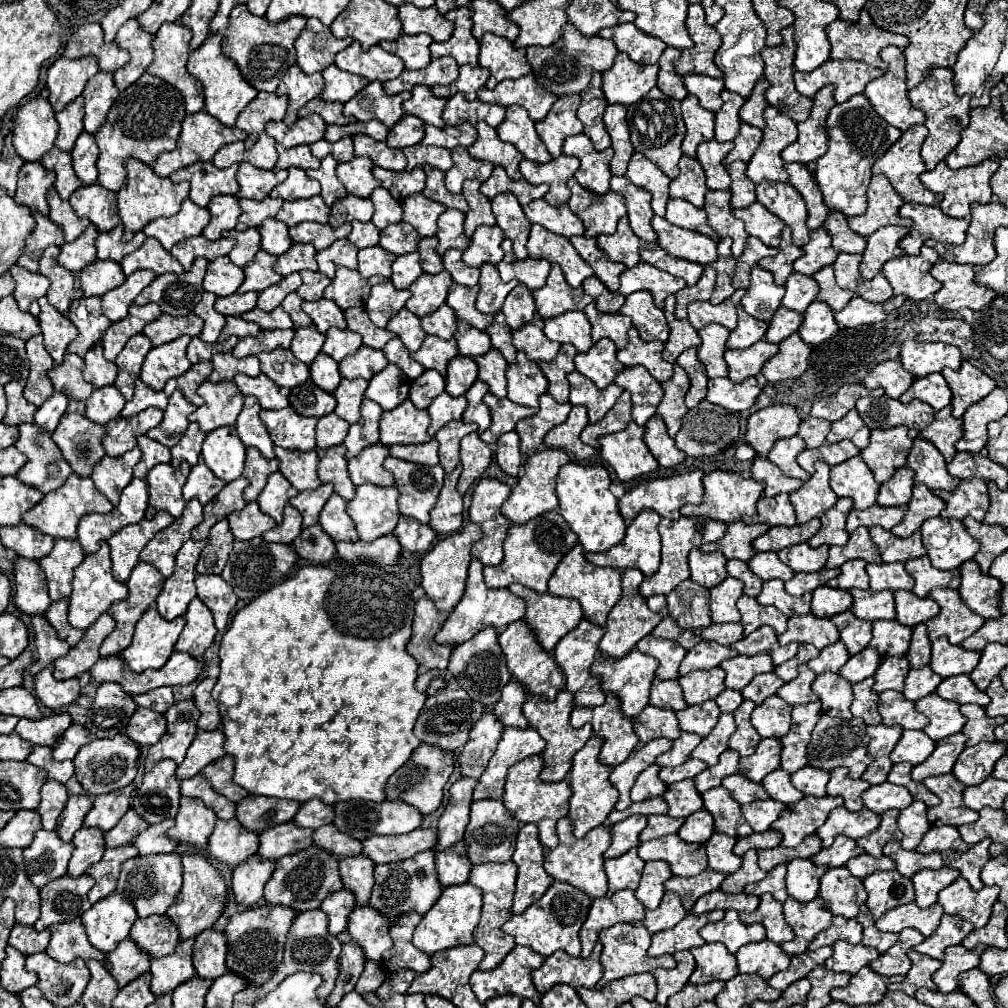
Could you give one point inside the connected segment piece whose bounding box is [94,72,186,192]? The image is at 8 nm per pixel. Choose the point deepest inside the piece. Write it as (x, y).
(144, 121)

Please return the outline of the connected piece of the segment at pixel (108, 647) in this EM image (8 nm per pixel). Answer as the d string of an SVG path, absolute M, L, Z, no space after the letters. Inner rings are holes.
M138 562L138 564L134 566L134 570L132 570L132 574L130 574L130 580L128 580L128 584L126 584L126 586L128 586L128 598L110 606L110 614L112 614L114 620L116 620L116 628L114 628L114 632L102 642L102 646L100 646L100 656L104 656L104 658L106 658L106 656L120 656L122 650L130 646L132 636L134 636L134 626L136 626L136 622L140 620L140 616L142 616L150 606L154 606L154 602L156 602L156 598L158 598L158 594L160 594L160 590L162 590L162 584L164 584L164 576L162 576L154 566L150 566L150 564L146 564L146 562Z

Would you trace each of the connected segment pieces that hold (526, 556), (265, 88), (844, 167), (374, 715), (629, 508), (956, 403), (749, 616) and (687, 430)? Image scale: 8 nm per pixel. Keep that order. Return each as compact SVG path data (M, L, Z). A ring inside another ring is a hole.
M558 510L546 512L526 524L510 526L508 536L504 540L504 560L498 566L486 566L484 568L484 582L488 588L506 588L514 582L536 590L546 592L546 582L564 558L568 550L572 550L578 544L578 538L574 532L570 532L570 526L564 522L564 518L558 514Z
M240 4L230 14L230 26L226 28L224 40L222 40L222 52L226 58L234 60L242 78L250 86L254 86L258 92L276 92L282 80L282 74L286 74L286 70L296 64L294 40L304 30L304 24L306 20L302 16L288 18L280 24L270 24L266 18L250 14L248 8Z
M864 94L852 96L844 104L836 104L828 114L828 152L816 162L816 182L822 190L824 204L844 216L858 216L866 212L866 188L870 184L870 168L898 138L900 130L884 122L870 106Z
M356 562L356 564L342 564L342 566L304 566L300 568L292 578L284 580L282 584L270 588L268 592L264 592L260 598L256 598L254 602L250 602L248 606L244 606L242 610L236 612L234 620L232 620L232 626L228 628L228 632L224 634L222 638L222 644L220 644L220 676L218 676L218 682L212 690L212 696L218 702L220 716L222 716L222 732L226 734L226 742L224 742L224 750L234 758L234 782L242 788L246 788L250 794L260 794L260 796L272 796L272 798L286 798L286 800L296 800L300 804L312 800L312 798L318 798L330 806L338 804L338 802L346 802L346 800L372 800L372 802L382 802L386 800L386 792L384 792L384 786L386 786L386 780L410 758L412 750L420 744L420 740L414 736L412 728L416 724L416 718L418 718L418 712L420 708L424 706L424 700L426 696L420 694L416 688L414 688L414 680L416 680L416 670L418 670L418 664L416 660L406 652L406 642L410 640L410 626L412 626L412 618L414 618L414 600L410 598L410 590L400 582L400 578L388 574L384 568L378 568L378 566L370 566L366 562Z
M688 472L688 474L680 474L680 476L670 476L670 478L658 478L652 482L644 482L636 488L632 488L630 492L626 492L620 500L618 500L618 508L620 508L620 516L626 522L632 522L634 516L638 516L644 508L650 508L654 512L658 512L662 518L668 520L678 520L680 518L680 508L684 504L698 504L702 502L702 472Z
M962 362L960 370L942 370L950 390L952 390L952 416L962 418L962 414L976 404L978 400L986 398L994 388L996 382L988 378L982 370L972 366L970 362Z
M740 596L736 606L742 616L740 624L744 626L744 636L748 636L750 632L758 630L764 624L772 626L776 630L776 634L786 632L788 618L780 610L776 610L774 606L762 606L756 602L756 598L748 598L748 596Z
M702 400L696 408L688 410L686 418L682 418L682 428L676 434L674 442L678 446L678 450L682 450L686 456L690 458L702 458L702 456L714 456L722 450L726 450L730 444L734 444L738 440L738 416L718 408L716 404L710 404L708 400Z

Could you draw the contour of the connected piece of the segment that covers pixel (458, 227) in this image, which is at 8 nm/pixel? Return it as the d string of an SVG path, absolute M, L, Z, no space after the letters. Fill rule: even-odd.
M448 210L438 218L438 234L436 236L438 236L440 244L438 244L436 252L440 256L450 248L456 248L462 252L468 248L470 240L464 236L462 224L464 224L464 214L458 210Z

